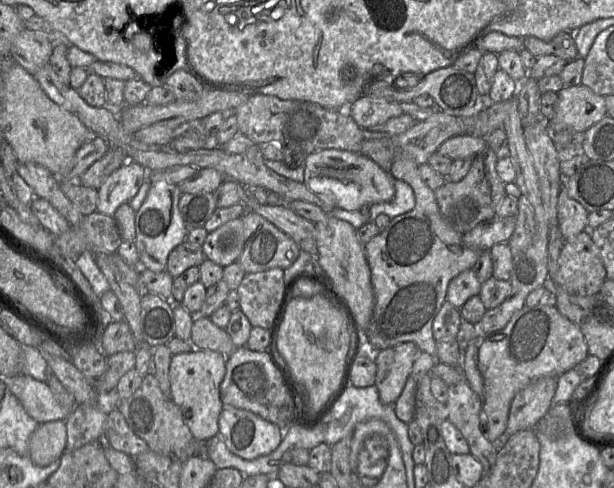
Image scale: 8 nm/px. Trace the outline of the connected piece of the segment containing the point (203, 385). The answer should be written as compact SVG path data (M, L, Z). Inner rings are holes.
M194 349L171 357L169 379L171 399L182 413L184 423L197 442L205 442L219 433L219 416L223 409L220 385L226 372L227 357L219 352Z

